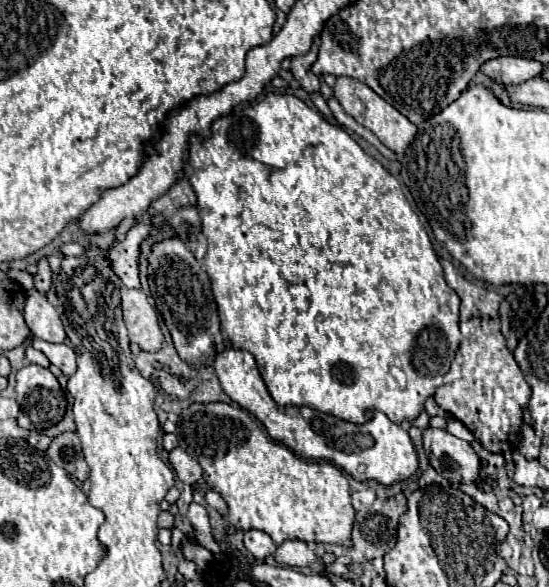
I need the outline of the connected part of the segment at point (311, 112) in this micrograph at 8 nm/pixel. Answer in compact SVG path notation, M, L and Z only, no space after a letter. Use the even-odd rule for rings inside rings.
M266 94L264 100L238 108L238 114L234 110L228 116L218 118L212 124L212 136L208 140L200 142L196 136L192 136L190 166L194 170L194 178L190 182L198 196L202 232L208 240L204 264L212 282L214 300L218 304L222 332L234 348L246 350L256 358L270 396L280 406L310 406L352 424L368 422L374 412L384 412L396 424L418 418L418 414L424 410L426 398L430 398L436 388L444 384L444 374L450 370L456 346L462 340L458 328L460 298L446 284L430 238L416 212L410 208L398 180L388 174L380 162L368 156L344 128L332 126L318 110L308 108L296 96L286 94Z

